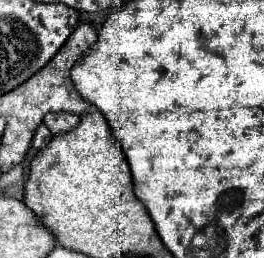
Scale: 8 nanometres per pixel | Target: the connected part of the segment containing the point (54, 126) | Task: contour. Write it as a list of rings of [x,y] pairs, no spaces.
[[[50,112],[50,114],[44,116],[44,124],[52,132],[52,136],[60,136],[60,134],[66,134],[66,132],[74,130],[78,126],[78,122],[80,122],[80,116],[76,116],[76,114]]]

